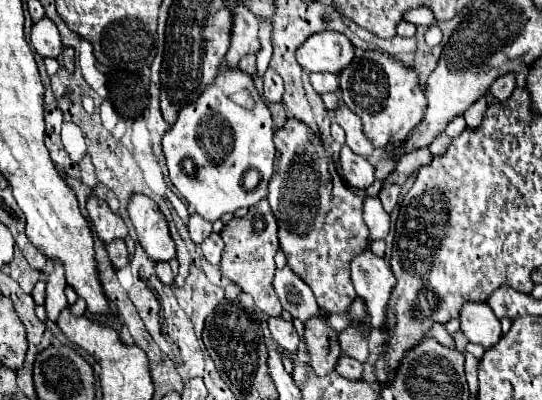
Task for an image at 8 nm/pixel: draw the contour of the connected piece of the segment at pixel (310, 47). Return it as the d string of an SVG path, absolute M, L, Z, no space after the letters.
M320 31L306 39L296 51L296 59L308 71L328 71L338 75L354 61L354 45L342 33Z

